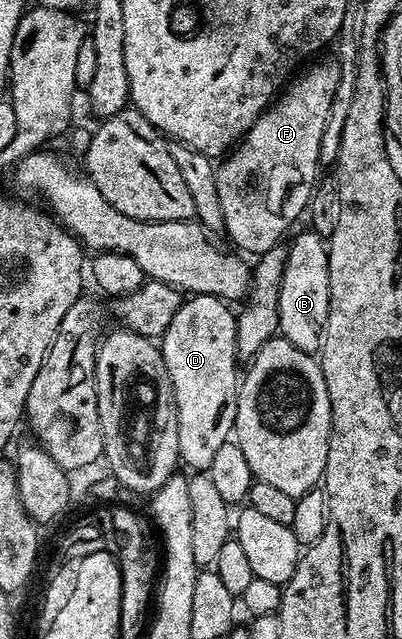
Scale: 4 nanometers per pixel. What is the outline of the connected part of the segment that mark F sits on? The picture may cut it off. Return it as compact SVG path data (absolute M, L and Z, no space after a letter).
M335 59L319 61L312 69L306 69L282 90L278 100L267 106L266 111L253 123L251 130L243 136L243 140L222 158L221 164L215 170L217 199L221 199L221 215L225 215L226 236L231 236L232 243L236 245L234 248L244 249L239 250L244 254L258 255L276 248L282 242L279 240L286 235L287 228L302 213L304 216L305 210L310 206L313 186L317 181L315 172L320 172L321 169L321 134L329 119L329 103L333 103L333 91L337 91L341 71L339 62Z

